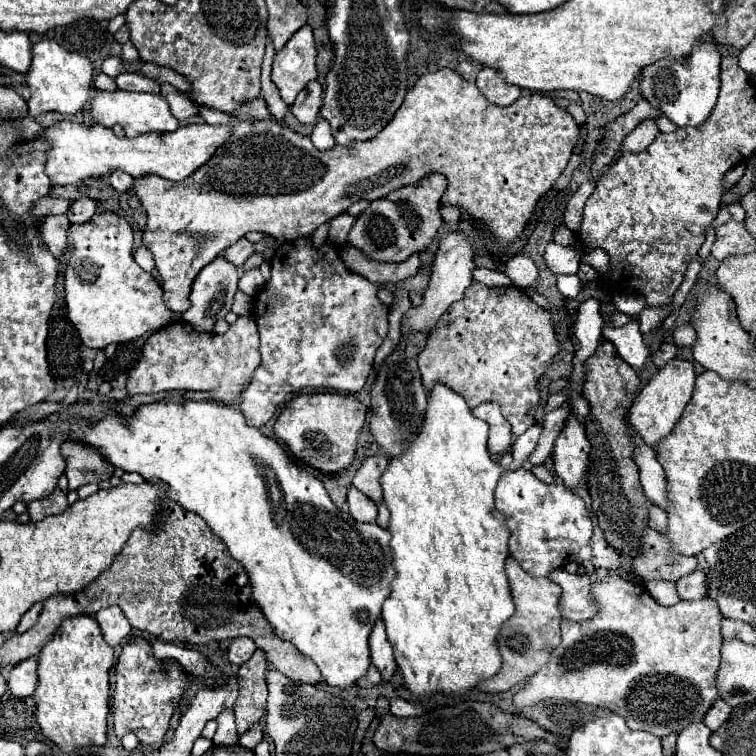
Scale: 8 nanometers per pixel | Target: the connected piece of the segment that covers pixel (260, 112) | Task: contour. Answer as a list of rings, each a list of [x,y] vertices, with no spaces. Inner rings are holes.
[[[262,96],[254,98],[254,100],[246,100],[238,106],[236,114],[242,114],[242,116],[252,116],[254,120],[276,120],[270,110],[268,110],[268,104],[264,102]]]

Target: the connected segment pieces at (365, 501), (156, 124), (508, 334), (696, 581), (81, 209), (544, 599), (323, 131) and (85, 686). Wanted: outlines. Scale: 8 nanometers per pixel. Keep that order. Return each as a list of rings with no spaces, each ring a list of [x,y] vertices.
[[[354,486],[348,488],[348,506],[350,506],[350,514],[358,522],[374,522],[376,520],[378,506],[368,496],[364,496],[360,490],[356,490]]]
[[[94,90],[90,120],[96,124],[102,124],[106,128],[112,128],[120,124],[128,138],[144,134],[144,132],[172,132],[180,128],[180,122],[172,116],[166,100],[162,96],[142,94],[142,92],[126,92],[126,90]]]
[[[472,282],[472,286],[464,292],[464,298],[450,306],[434,329],[432,332],[436,333],[433,333],[433,339],[427,341],[424,350],[418,356],[418,367],[424,386],[430,390],[430,386],[442,382],[460,396],[464,396],[470,408],[476,408],[484,400],[494,400],[502,406],[502,414],[510,422],[512,434],[524,434],[534,424],[534,412],[540,402],[540,392],[536,388],[538,378],[558,352],[552,314],[540,308],[520,288],[486,288],[478,282]]]
[[[696,570],[676,582],[678,596],[682,600],[700,600],[706,598],[710,592],[710,578],[704,570]]]
[[[78,198],[78,200],[74,200],[74,202],[70,204],[66,216],[68,216],[68,220],[70,220],[72,224],[74,224],[74,222],[82,224],[82,222],[88,222],[96,210],[98,210],[96,200],[92,200],[92,198]]]
[[[508,556],[506,560],[506,574],[510,580],[512,600],[516,606],[516,612],[502,624],[500,634],[496,638],[498,650],[502,656],[502,668],[494,674],[494,678],[480,680],[476,684],[482,692],[506,692],[518,682],[530,678],[544,666],[550,658],[550,652],[560,644],[560,612],[558,612],[558,598],[560,598],[560,586],[556,586],[550,578],[536,578],[520,568],[520,564]]]
[[[320,118],[320,120],[314,124],[314,130],[312,130],[310,138],[312,138],[314,146],[320,151],[328,150],[328,148],[332,148],[334,144],[336,144],[336,140],[334,140],[332,134],[330,134],[330,126],[328,126],[326,118]]]
[[[80,614],[64,618],[56,636],[38,656],[38,686],[34,692],[36,722],[44,736],[62,750],[88,744],[106,744],[106,716],[110,710],[108,670],[114,650],[104,642],[102,630],[92,616]]]

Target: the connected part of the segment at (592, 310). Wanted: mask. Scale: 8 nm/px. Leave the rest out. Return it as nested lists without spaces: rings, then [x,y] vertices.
[[[590,298],[586,302],[580,304],[578,308],[578,316],[574,322],[574,336],[578,338],[578,352],[574,356],[574,372],[568,378],[570,380],[570,390],[578,390],[582,386],[584,380],[584,360],[596,350],[600,338],[602,338],[602,330],[604,326],[624,326],[626,324],[626,314],[622,312],[614,312],[612,316],[604,316],[600,312],[600,304],[598,300]]]

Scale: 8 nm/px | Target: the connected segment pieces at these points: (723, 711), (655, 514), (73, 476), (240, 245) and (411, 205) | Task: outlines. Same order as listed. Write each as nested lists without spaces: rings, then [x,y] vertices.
[[[718,698],[718,700],[712,704],[712,708],[706,712],[706,716],[704,716],[704,724],[714,732],[714,730],[716,730],[716,728],[730,716],[730,712],[732,712],[732,708],[728,708],[726,702]]]
[[[648,500],[648,522],[650,522],[650,528],[654,530],[666,530],[666,514],[652,500]]]
[[[66,440],[60,446],[62,458],[66,460],[66,478],[68,478],[68,490],[76,490],[84,484],[108,480],[114,472],[114,466],[100,454],[100,450],[92,446],[84,446],[76,440]]]
[[[240,238],[240,242],[232,244],[228,250],[222,252],[224,258],[230,258],[230,262],[234,262],[238,268],[244,266],[244,262],[254,254],[254,244],[248,242],[246,238]]]
[[[432,172],[410,186],[402,186],[384,198],[372,200],[368,208],[356,218],[348,234],[348,242],[374,262],[404,262],[410,254],[422,252],[434,240],[442,224],[438,208],[446,184],[448,182],[442,174]]]

